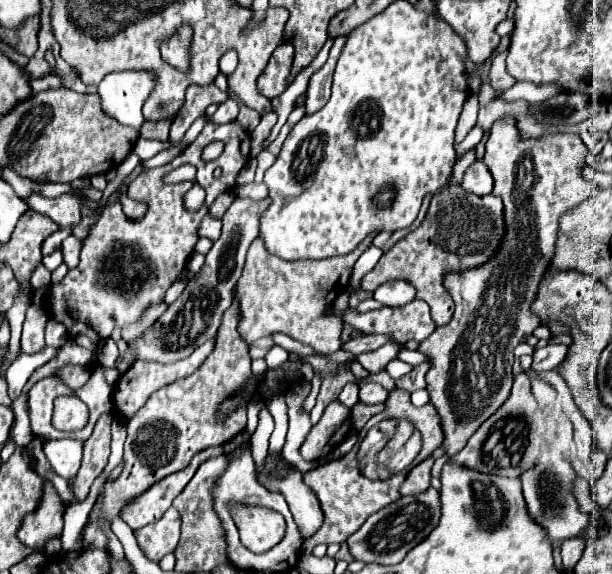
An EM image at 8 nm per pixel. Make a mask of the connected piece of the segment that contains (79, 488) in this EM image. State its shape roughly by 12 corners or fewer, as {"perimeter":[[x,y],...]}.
{"perimeter":[[110,412],[99,417],[85,441],[83,463],[73,485],[87,497],[99,467],[111,453]]}

